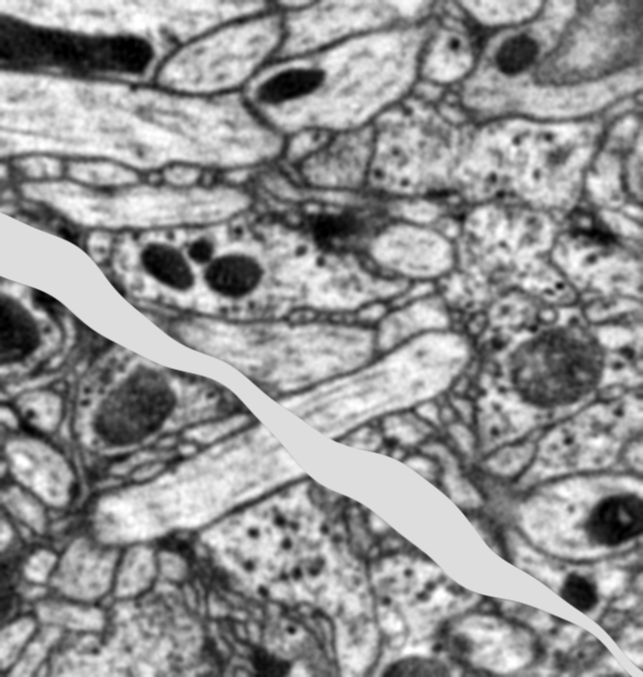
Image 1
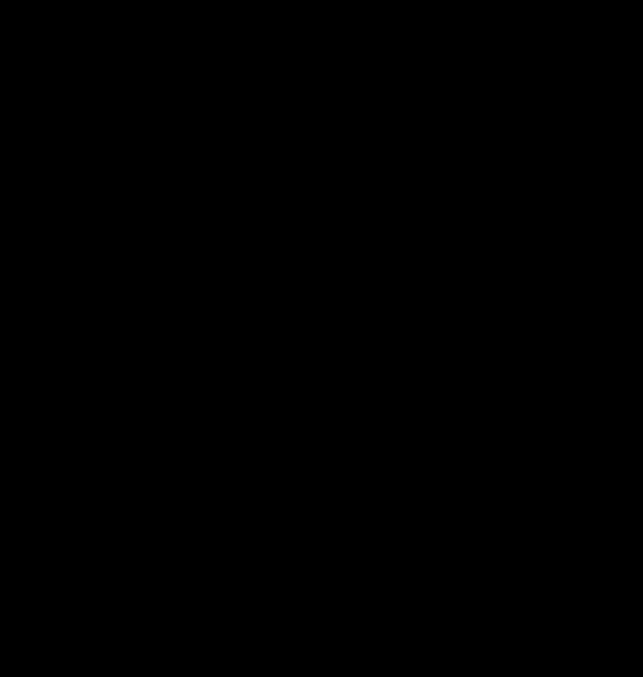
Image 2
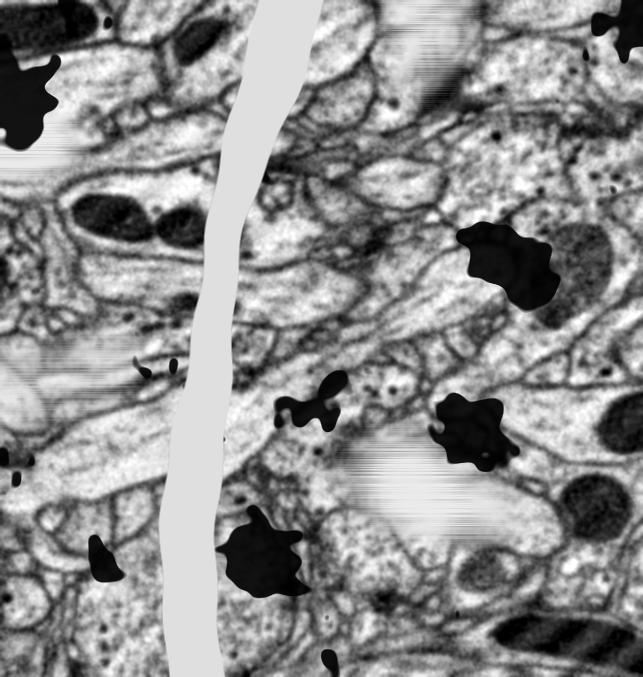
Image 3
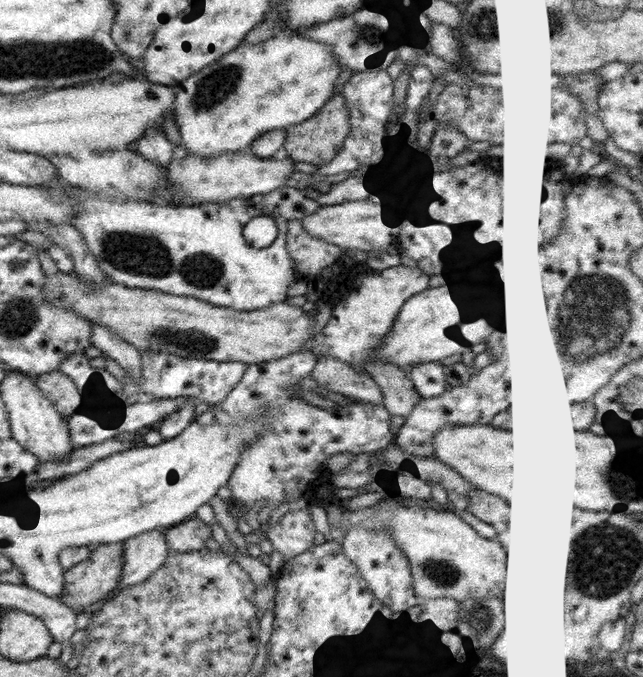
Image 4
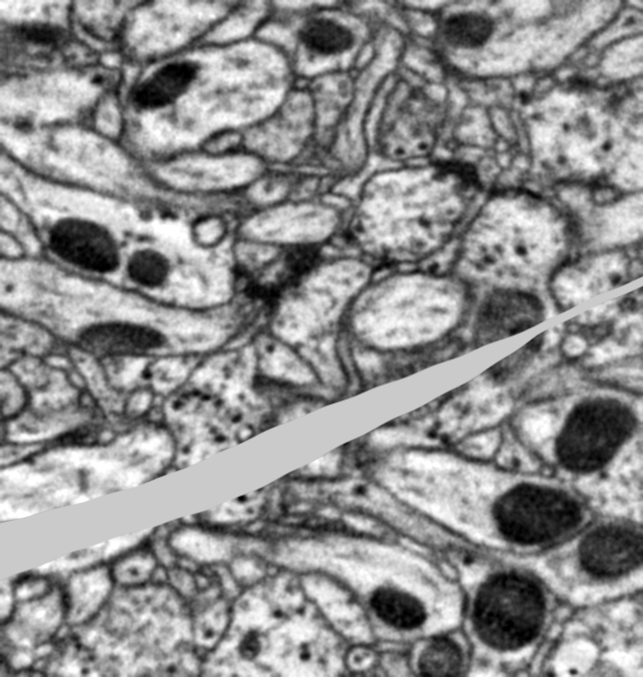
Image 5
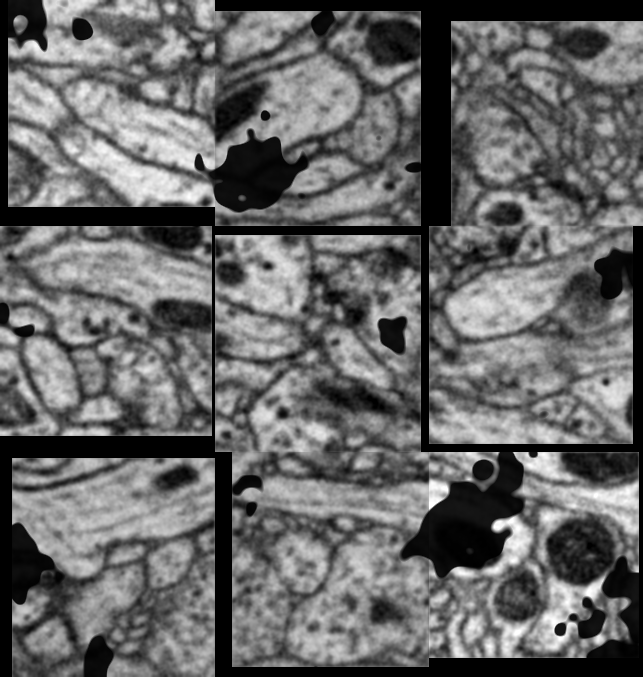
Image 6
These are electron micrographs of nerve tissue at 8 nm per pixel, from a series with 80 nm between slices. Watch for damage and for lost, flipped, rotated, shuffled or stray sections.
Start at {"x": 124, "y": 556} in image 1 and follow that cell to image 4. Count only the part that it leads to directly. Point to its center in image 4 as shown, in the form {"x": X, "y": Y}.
{"x": 143, "y": 554}

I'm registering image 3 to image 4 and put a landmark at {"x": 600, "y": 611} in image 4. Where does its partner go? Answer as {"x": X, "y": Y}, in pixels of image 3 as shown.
{"x": 592, "y": 563}

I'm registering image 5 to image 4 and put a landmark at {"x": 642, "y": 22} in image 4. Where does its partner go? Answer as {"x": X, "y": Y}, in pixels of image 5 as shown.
{"x": 559, "y": 30}

